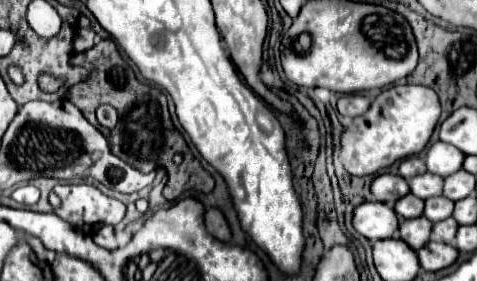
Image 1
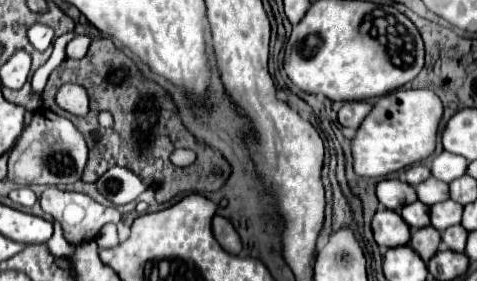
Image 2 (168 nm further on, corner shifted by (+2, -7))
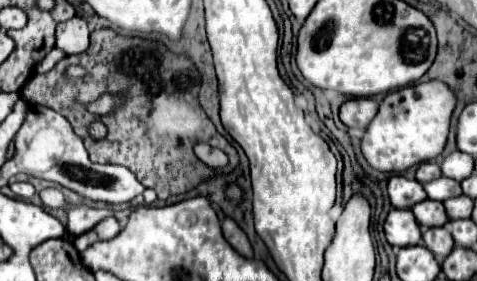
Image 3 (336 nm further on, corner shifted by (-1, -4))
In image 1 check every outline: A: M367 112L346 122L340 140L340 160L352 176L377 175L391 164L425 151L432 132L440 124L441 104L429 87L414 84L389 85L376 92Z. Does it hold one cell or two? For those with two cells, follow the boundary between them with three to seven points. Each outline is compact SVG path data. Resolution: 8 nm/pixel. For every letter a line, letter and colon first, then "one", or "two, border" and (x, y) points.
A: one

